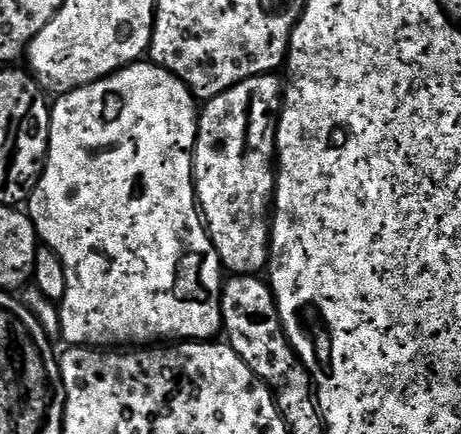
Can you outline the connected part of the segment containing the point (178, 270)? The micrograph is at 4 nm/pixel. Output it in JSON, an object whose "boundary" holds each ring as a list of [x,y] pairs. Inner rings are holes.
{"boundary":[[[138,61],[91,85],[68,91],[56,102],[49,112],[49,156],[45,158],[45,171],[41,174],[41,180],[29,197],[27,214],[33,220],[38,240],[58,255],[66,271],[66,293],[59,302],[60,338],[65,338],[66,344],[75,347],[98,349],[113,349],[118,345],[157,345],[162,341],[216,340],[223,331],[223,268],[219,253],[205,229],[205,220],[197,202],[197,189],[193,185],[193,150],[197,144],[199,118],[199,103],[193,92],[182,79],[157,63]]]}

